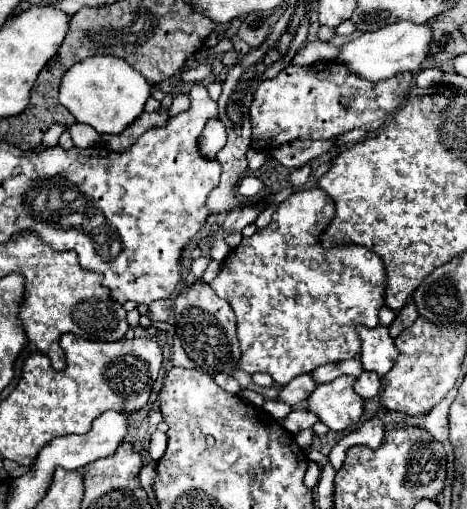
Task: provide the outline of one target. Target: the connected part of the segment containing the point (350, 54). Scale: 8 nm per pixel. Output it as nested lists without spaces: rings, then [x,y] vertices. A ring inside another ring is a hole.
[[[403,20],[375,32],[365,32],[363,36],[343,44],[339,48],[339,54],[335,56],[335,62],[347,66],[349,72],[355,72],[355,76],[363,80],[383,82],[403,72],[417,72],[427,56],[429,42],[431,42],[431,28],[427,24],[413,24],[409,20]]]

